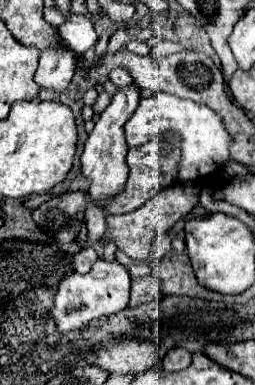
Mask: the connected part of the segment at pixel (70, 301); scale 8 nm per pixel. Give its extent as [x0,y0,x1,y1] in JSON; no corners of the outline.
[50,259,130,333]

